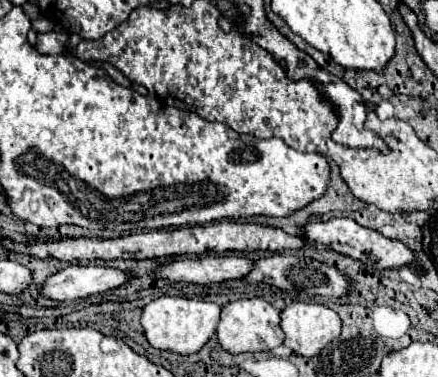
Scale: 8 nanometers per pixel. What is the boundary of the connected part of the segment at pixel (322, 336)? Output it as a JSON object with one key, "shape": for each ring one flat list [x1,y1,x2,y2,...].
{"shape":[[292,302,282,310,280,318,286,334,284,344,300,356,316,356,342,330,340,316,324,304]]}

